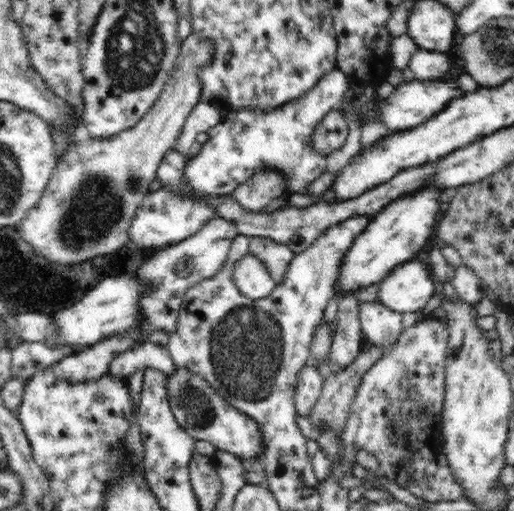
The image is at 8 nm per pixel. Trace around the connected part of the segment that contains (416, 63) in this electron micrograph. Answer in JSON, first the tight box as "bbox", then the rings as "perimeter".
{"bbox":[408,50,450,81],"perimeter":[[[419,50],[409,60],[408,67],[415,73],[415,80],[435,81],[449,71],[450,59],[435,51]]]}

